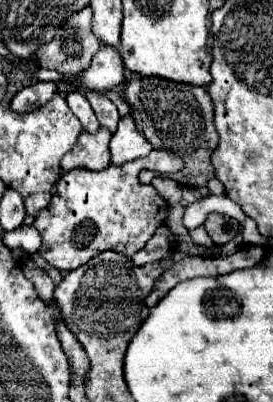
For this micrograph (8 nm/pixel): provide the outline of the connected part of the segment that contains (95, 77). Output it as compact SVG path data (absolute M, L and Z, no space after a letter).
M103 44L95 54L95 60L87 70L79 74L79 88L81 90L97 90L107 92L117 88L125 82L125 68L117 48L107 48Z

